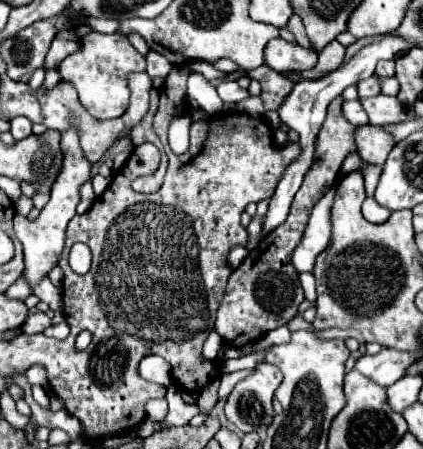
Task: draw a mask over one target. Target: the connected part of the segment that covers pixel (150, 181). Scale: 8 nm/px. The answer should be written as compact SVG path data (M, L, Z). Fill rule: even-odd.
M167 156L161 158L161 166L157 170L157 174L153 176L143 176L143 178L135 178L131 188L135 192L143 192L143 194L151 194L151 192L157 192L163 184L163 176L165 176L165 170L167 170Z

